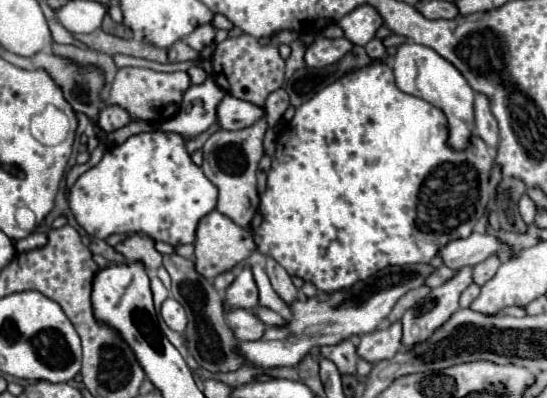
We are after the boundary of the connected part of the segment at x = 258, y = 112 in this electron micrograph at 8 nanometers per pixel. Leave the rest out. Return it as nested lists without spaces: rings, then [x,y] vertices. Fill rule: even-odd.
[[[225,94],[217,106],[217,122],[223,130],[241,130],[251,126],[263,116],[263,110],[245,100]]]

